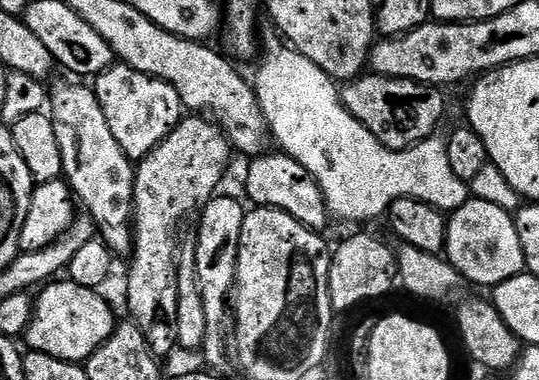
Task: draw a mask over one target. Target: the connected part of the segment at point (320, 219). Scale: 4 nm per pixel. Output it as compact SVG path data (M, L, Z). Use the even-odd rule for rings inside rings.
M270 152L251 162L254 163L246 170L246 194L255 207L283 210L309 230L325 231L328 211L320 184L296 159L281 152Z

